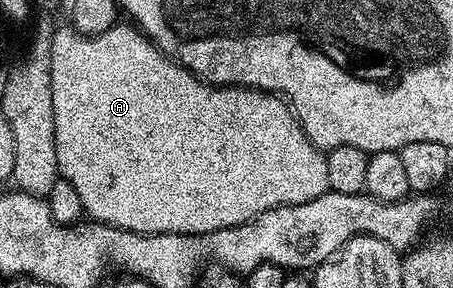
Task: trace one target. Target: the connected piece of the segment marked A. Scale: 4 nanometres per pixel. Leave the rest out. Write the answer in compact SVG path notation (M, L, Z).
M119 22L95 36L84 36L72 26L59 27L52 38L52 114L56 122L56 162L59 173L79 194L82 211L91 221L129 232L175 232L181 236L197 236L243 224L276 206L312 202L312 198L320 198L320 194L330 191L326 152L316 147L308 134L304 134L293 108L283 97L257 88L208 84L195 72L161 52L145 32L125 23Z

